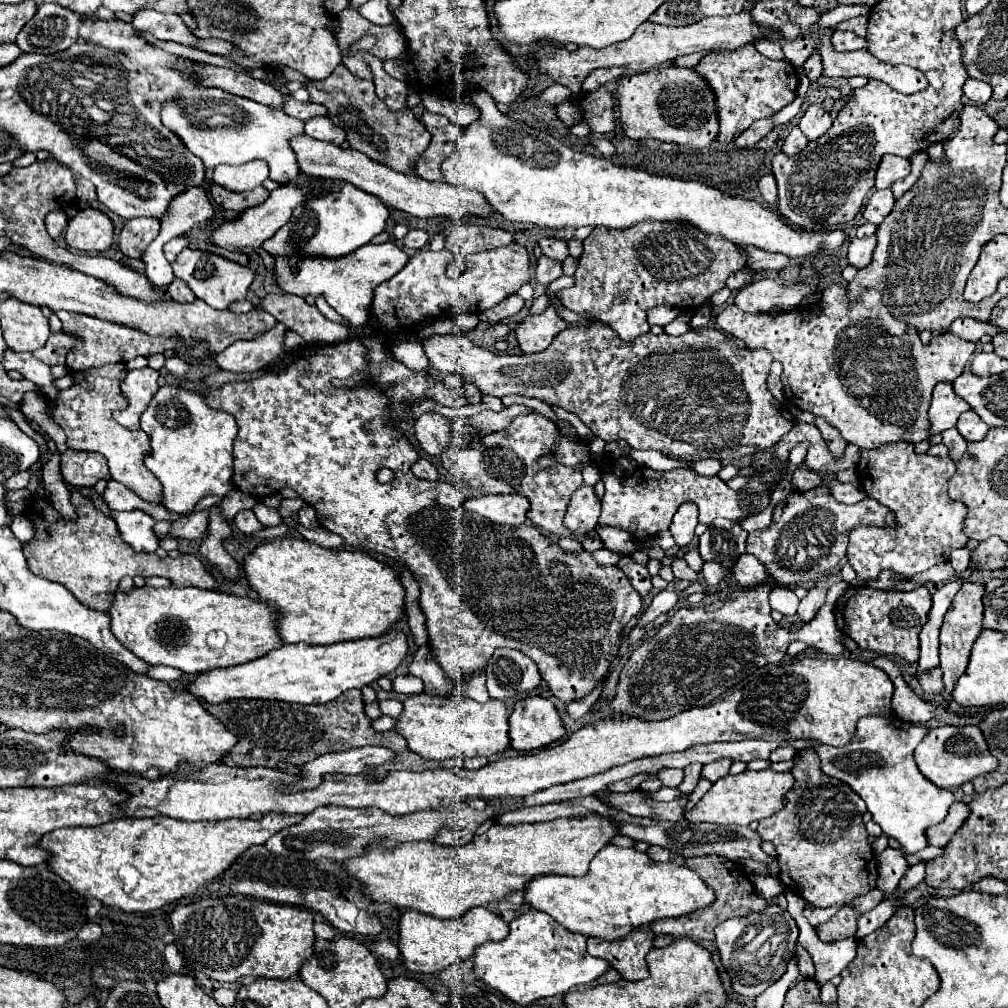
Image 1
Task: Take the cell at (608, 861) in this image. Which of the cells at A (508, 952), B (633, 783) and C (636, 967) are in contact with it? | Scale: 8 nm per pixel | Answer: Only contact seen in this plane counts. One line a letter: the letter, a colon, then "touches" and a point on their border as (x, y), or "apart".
A: touches (558, 922)
B: apart
C: touches (615, 939)

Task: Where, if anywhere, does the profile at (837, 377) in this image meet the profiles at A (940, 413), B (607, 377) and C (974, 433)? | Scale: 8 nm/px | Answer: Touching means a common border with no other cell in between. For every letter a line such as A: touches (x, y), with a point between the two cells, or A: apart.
A: touches (929, 407)
B: touches (760, 348)
C: touches (961, 435)

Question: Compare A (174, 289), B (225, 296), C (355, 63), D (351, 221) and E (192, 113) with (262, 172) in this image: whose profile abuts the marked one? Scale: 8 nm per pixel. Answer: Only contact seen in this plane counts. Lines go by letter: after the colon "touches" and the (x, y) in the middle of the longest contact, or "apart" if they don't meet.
A: apart
B: apart
C: apart
D: apart
E: touches (246, 163)

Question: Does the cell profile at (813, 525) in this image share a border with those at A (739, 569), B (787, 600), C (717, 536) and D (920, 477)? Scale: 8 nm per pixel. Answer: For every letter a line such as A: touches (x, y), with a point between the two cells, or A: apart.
A: touches (760, 563)
B: touches (784, 586)
C: touches (745, 541)
D: touches (872, 524)

